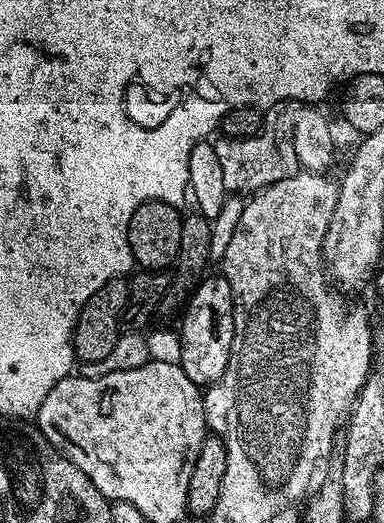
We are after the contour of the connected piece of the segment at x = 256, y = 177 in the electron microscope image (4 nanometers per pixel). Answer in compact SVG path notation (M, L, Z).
M284 104L267 111L264 127L249 138L224 138L215 141L214 148L221 163L224 186L229 193L236 196L251 196L257 190L264 190L278 180L294 176L301 164L294 150L294 110Z

